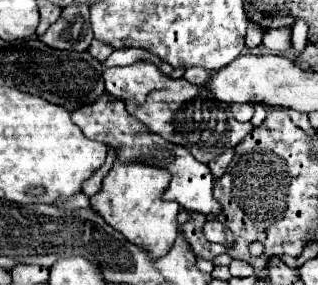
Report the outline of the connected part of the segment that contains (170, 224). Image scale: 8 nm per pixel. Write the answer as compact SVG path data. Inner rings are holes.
M115 160L113 168L103 178L103 188L91 198L91 208L97 210L115 230L119 230L129 242L145 246L155 258L169 252L177 230L177 202L163 200L163 194L171 182L171 172L137 160Z

